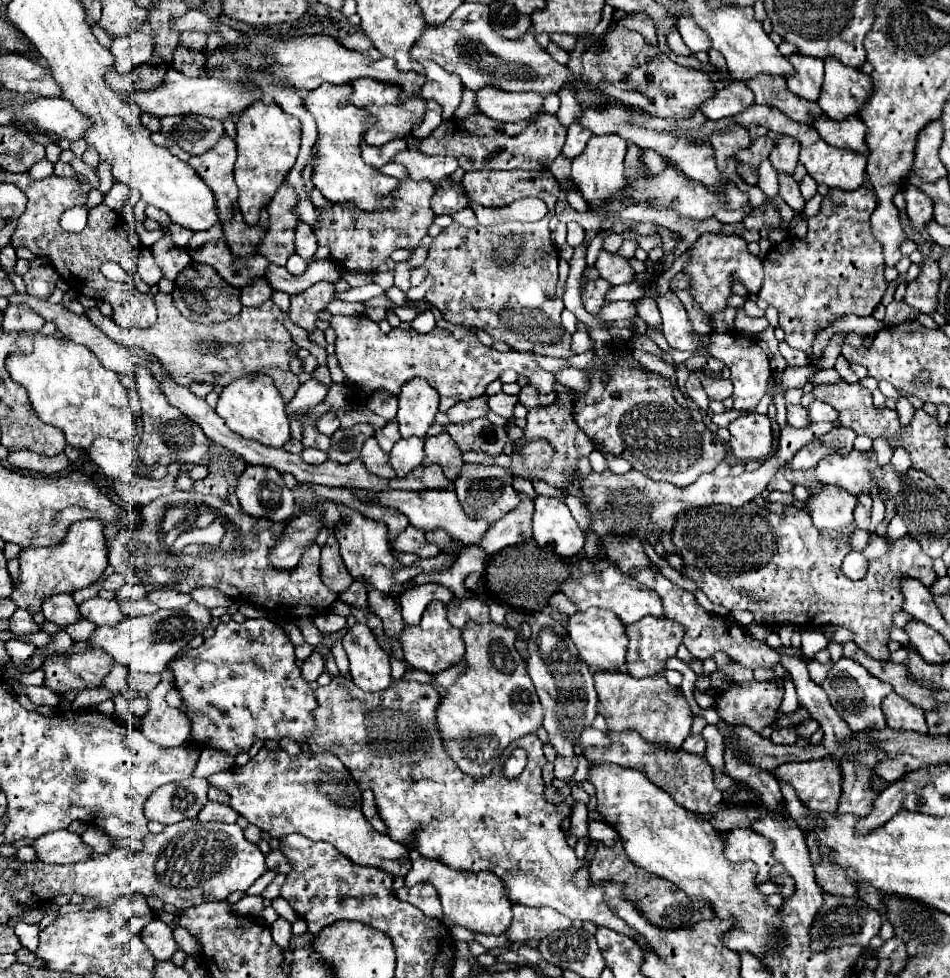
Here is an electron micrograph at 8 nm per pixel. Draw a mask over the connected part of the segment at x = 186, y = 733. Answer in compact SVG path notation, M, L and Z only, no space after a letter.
M166 668L162 672L160 684L148 692L150 700L150 712L144 716L142 726L144 734L158 746L182 746L190 744L190 722L188 716L182 714L178 708L170 708L164 700L166 692L174 688L172 670Z

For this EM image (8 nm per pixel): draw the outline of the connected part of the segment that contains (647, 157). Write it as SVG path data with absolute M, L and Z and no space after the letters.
M642 150L642 152L640 152L640 160L646 164L646 168L648 168L652 174L660 174L660 172L666 170L668 166L676 166L676 164L672 164L668 158L664 158L662 154L658 154L656 150Z

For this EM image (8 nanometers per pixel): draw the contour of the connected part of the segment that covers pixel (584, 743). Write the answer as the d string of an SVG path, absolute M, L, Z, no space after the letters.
M584 728L582 736L578 740L578 750L582 752L588 746L608 746L608 744L610 744L610 740L604 736L604 732L594 730L594 728Z

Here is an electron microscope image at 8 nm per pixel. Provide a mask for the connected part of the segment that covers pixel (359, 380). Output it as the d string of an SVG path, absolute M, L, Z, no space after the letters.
M358 314L358 316L332 316L330 320L330 326L336 330L336 356L338 356L338 362L340 362L340 368L344 372L344 376L348 378L350 384L354 384L358 388L358 394L362 398L368 398L374 390L388 390L392 396L398 396L400 394L400 388L414 380L414 378L422 378L426 380L432 388L438 390L440 394L440 410L446 410L452 408L456 402L460 400L468 400L468 398L474 398L478 394L484 394L486 386L498 378L498 374L502 370L508 370L512 368L514 372L518 374L524 374L528 376L528 382L534 384L542 394L554 394L554 386L560 384L556 374L552 372L546 372L538 366L534 354L530 352L498 352L494 348L458 348L458 340L450 330L446 328L434 328L426 334L420 334L416 330L402 330L402 328L392 328L388 334L384 334L380 330L380 326L374 326L374 322L364 316L364 314Z

